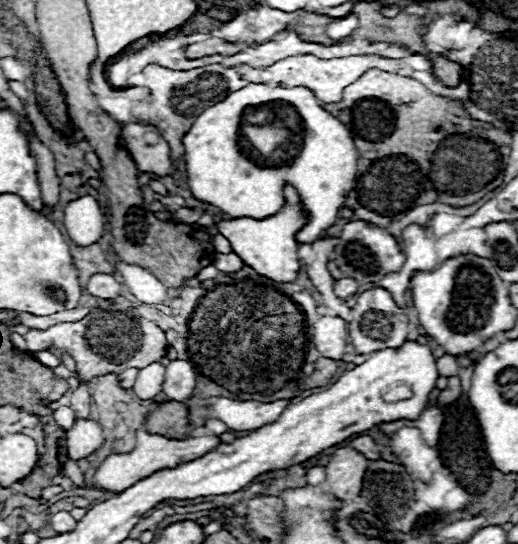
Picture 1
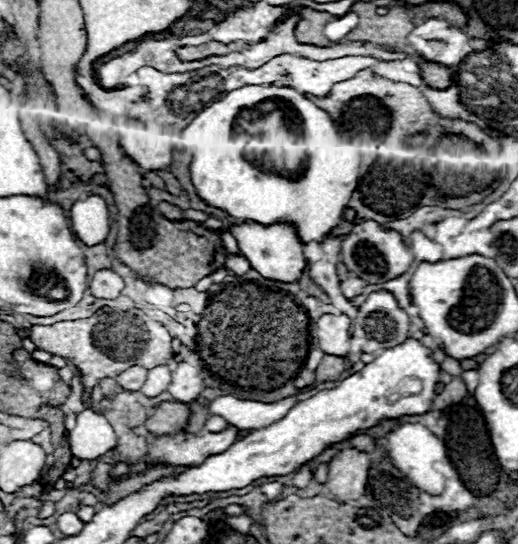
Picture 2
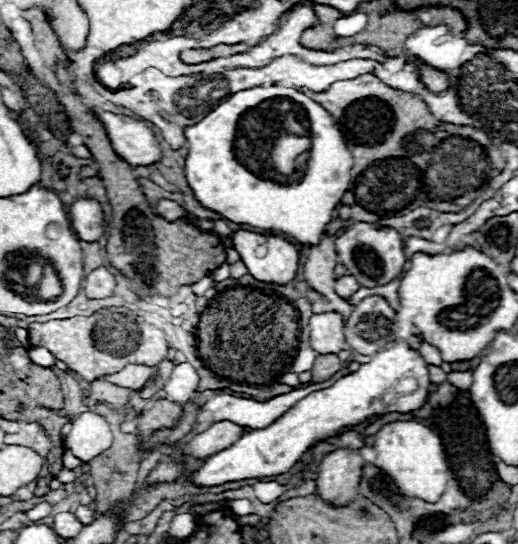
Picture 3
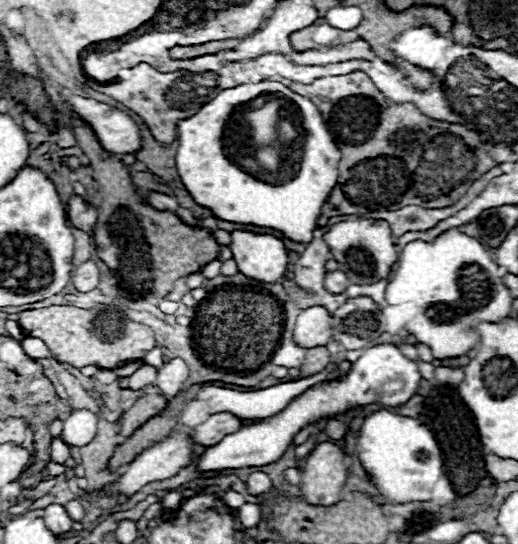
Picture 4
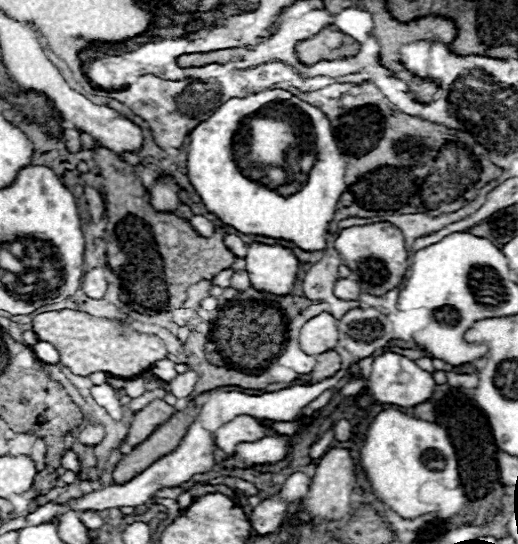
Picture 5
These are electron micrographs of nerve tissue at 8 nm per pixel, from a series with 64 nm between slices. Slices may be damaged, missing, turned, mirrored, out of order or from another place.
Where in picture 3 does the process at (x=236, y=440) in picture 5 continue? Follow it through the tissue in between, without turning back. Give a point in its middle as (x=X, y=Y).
(x=208, y=443)

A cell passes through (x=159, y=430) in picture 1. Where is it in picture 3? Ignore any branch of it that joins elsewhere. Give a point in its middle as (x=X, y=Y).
(x=165, y=414)

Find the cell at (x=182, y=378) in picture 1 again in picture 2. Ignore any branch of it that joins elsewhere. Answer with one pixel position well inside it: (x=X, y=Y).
(x=187, y=383)

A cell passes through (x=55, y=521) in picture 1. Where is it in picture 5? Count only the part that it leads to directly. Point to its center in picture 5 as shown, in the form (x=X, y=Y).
(x=71, y=529)

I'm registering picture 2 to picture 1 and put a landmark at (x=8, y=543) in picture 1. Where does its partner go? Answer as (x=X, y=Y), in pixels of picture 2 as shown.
(x=13, y=543)

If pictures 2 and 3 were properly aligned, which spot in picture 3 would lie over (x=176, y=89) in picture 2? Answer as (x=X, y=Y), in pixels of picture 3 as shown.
(x=181, y=89)

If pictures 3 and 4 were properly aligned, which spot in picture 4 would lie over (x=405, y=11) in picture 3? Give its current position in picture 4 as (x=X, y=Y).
(x=396, y=6)

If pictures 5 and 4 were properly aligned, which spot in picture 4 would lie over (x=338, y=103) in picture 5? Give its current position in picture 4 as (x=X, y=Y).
(x=329, y=98)

